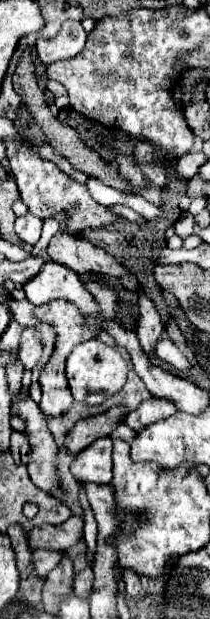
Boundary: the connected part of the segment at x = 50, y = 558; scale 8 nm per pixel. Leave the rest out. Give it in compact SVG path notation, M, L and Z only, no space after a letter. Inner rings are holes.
M37 549L33 551L33 567L35 573L39 573L39 577L45 577L57 563L59 563L61 553L59 551L45 551L45 549Z

